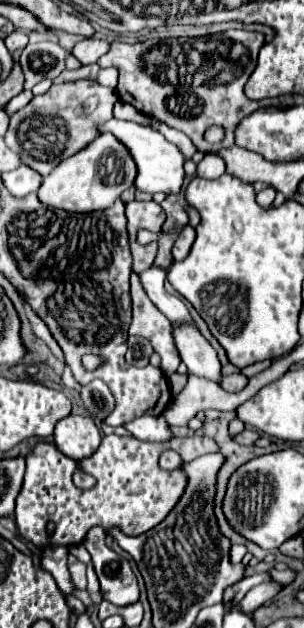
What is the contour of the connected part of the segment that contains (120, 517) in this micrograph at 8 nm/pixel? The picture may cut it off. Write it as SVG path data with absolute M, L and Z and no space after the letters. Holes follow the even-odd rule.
M104 435L98 451L92 457L84 459L84 463L80 463L82 469L96 479L94 489L84 491L84 489L78 489L72 481L72 473L78 467L78 463L68 459L66 455L62 455L54 443L38 443L34 447L34 451L26 457L24 489L20 489L20 495L16 497L16 523L18 523L20 535L24 539L32 541L36 547L44 547L44 545L56 545L56 543L58 545L82 543L84 535L94 525L102 525L106 531L110 527L120 527L122 531L126 531L126 535L142 535L142 533L150 531L152 527L156 527L160 521L166 519L168 511L172 511L172 507L176 505L176 499L180 499L180 495L184 495L184 487L188 485L188 475L182 469L162 471L158 467L158 457L164 449L176 449L180 455L184 455L184 463L190 463L190 461L198 459L200 455L220 451L216 441L212 437L206 437L206 435L172 437L170 441L164 441L164 443L148 443L148 441L140 441L134 437ZM48 521L56 523L54 535L48 535L48 531L46 531Z

